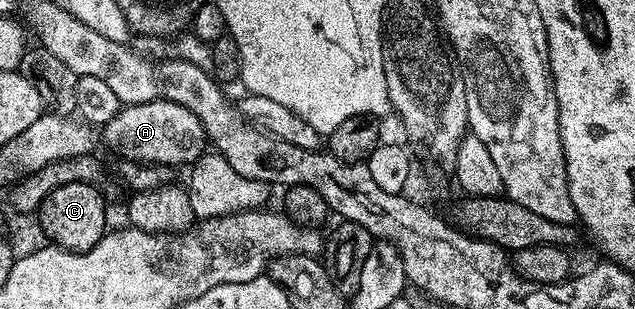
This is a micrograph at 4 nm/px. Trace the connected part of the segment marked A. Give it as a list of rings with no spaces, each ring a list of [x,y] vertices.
[[[158,99],[122,107],[115,115],[115,119],[111,119],[111,123],[104,125],[103,141],[104,144],[106,141],[118,153],[118,158],[127,161],[139,161],[147,165],[171,165],[174,167],[185,165],[184,167],[189,167],[192,166],[193,162],[198,161],[207,149],[203,123],[199,123],[199,119],[195,115],[191,115],[191,111],[187,111],[179,103],[168,99]]]

